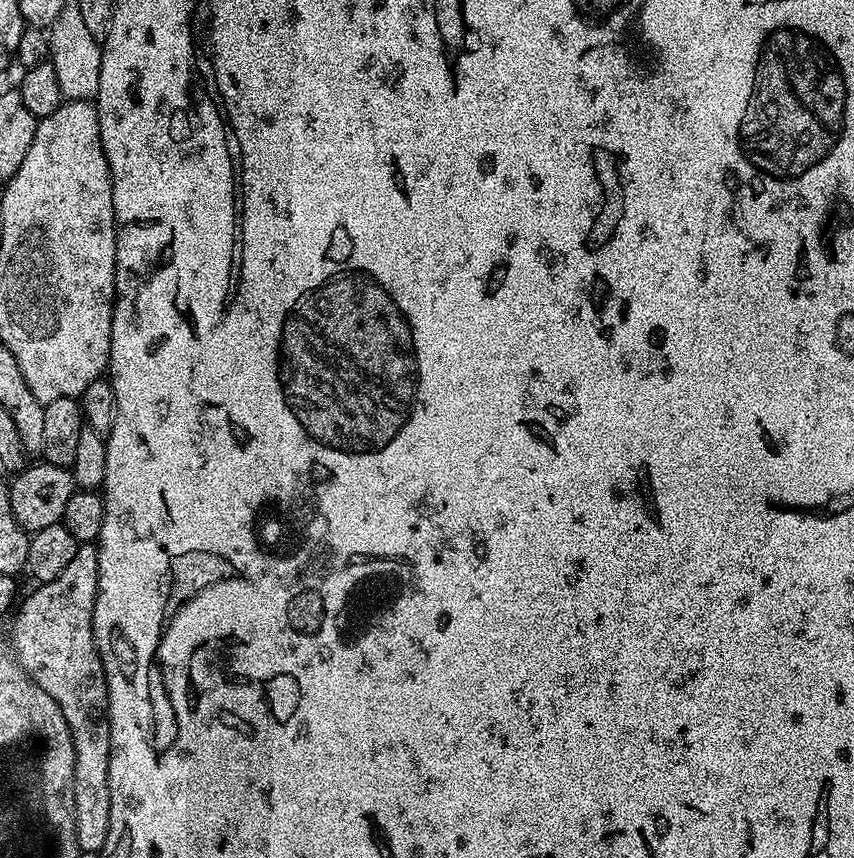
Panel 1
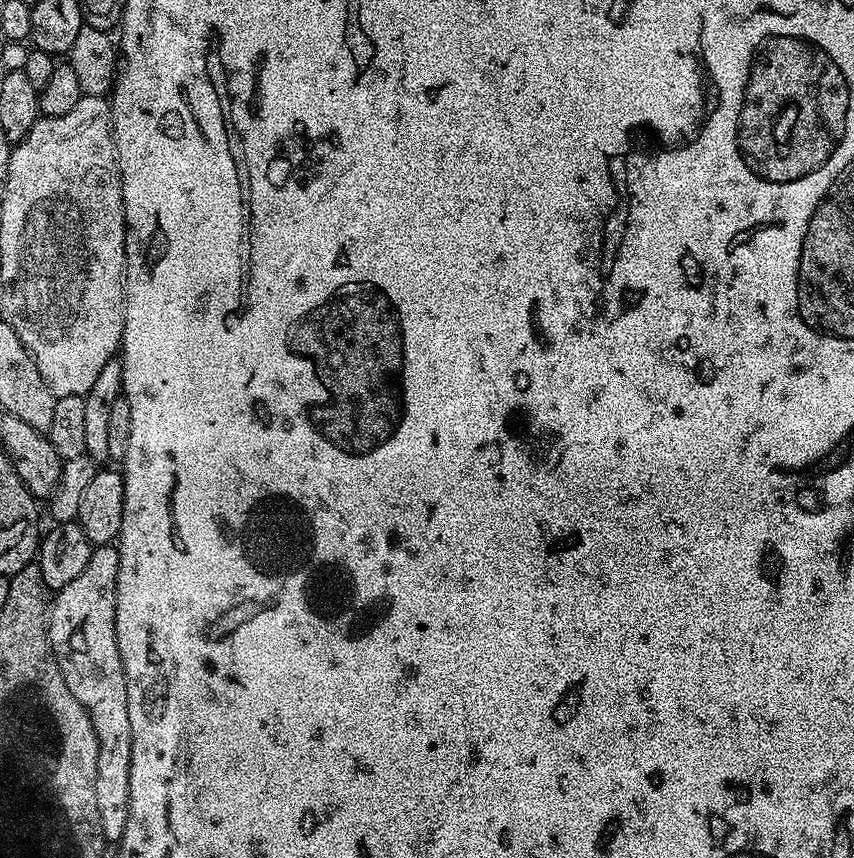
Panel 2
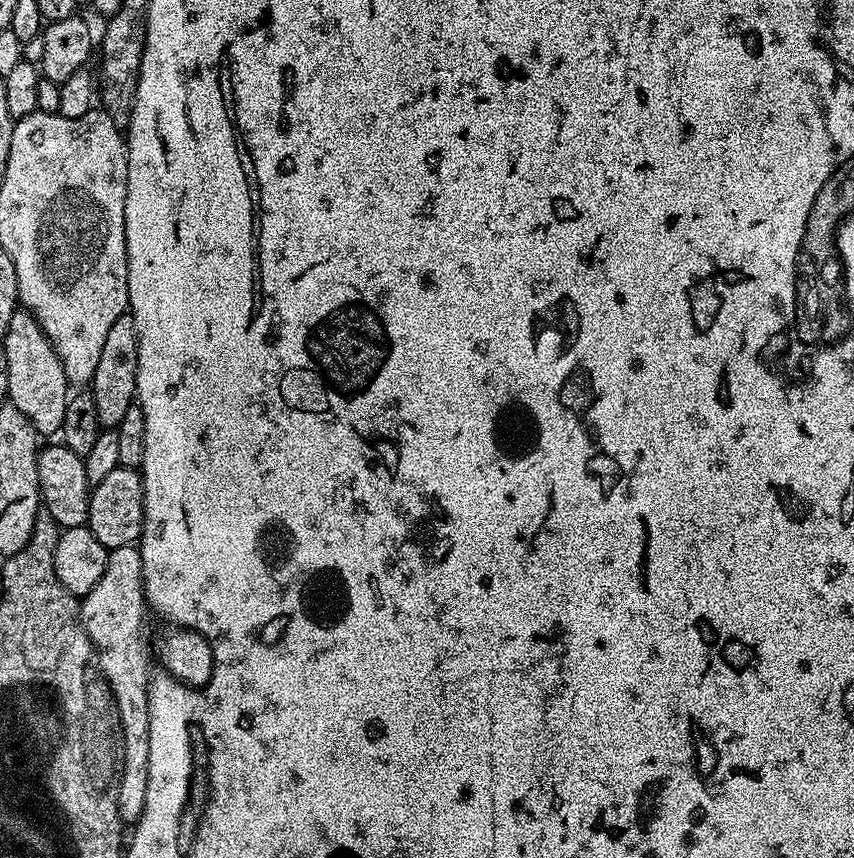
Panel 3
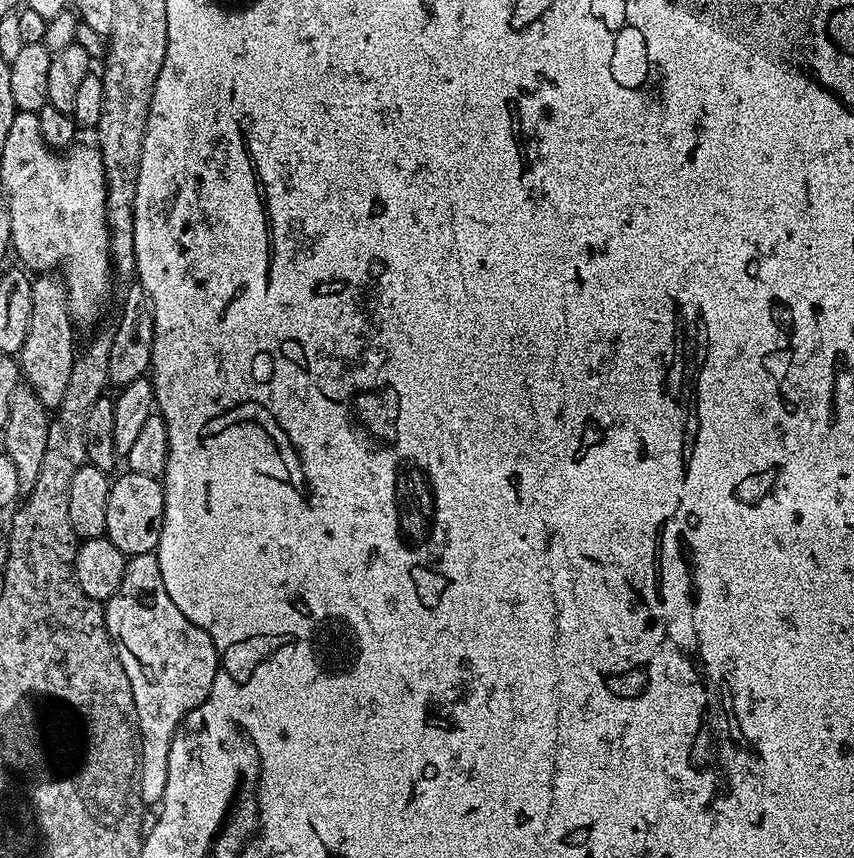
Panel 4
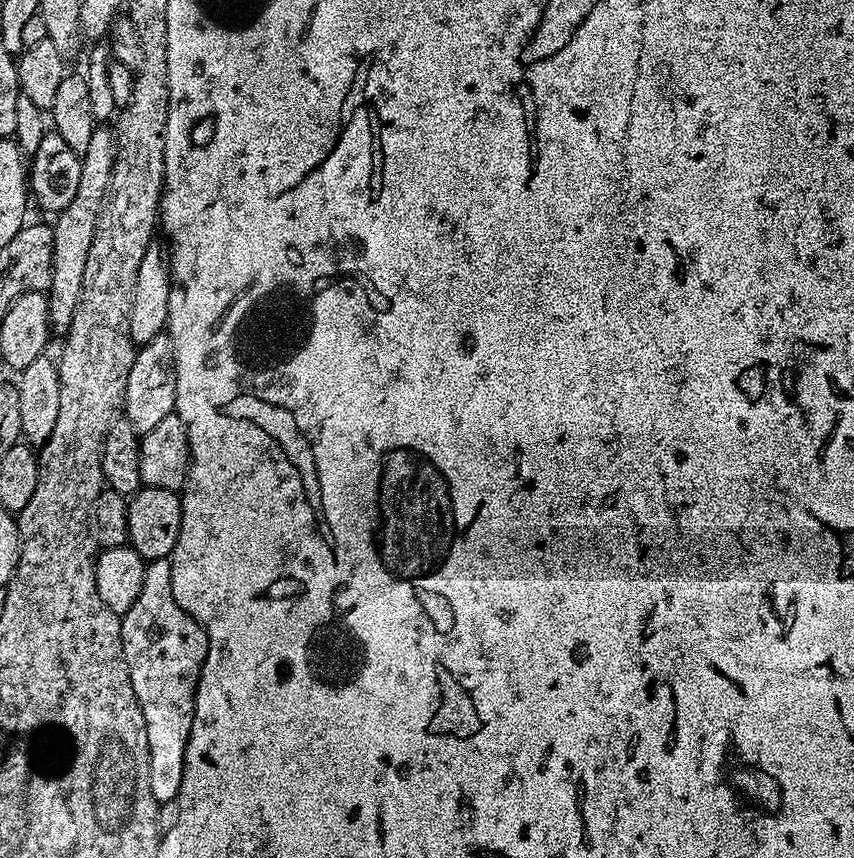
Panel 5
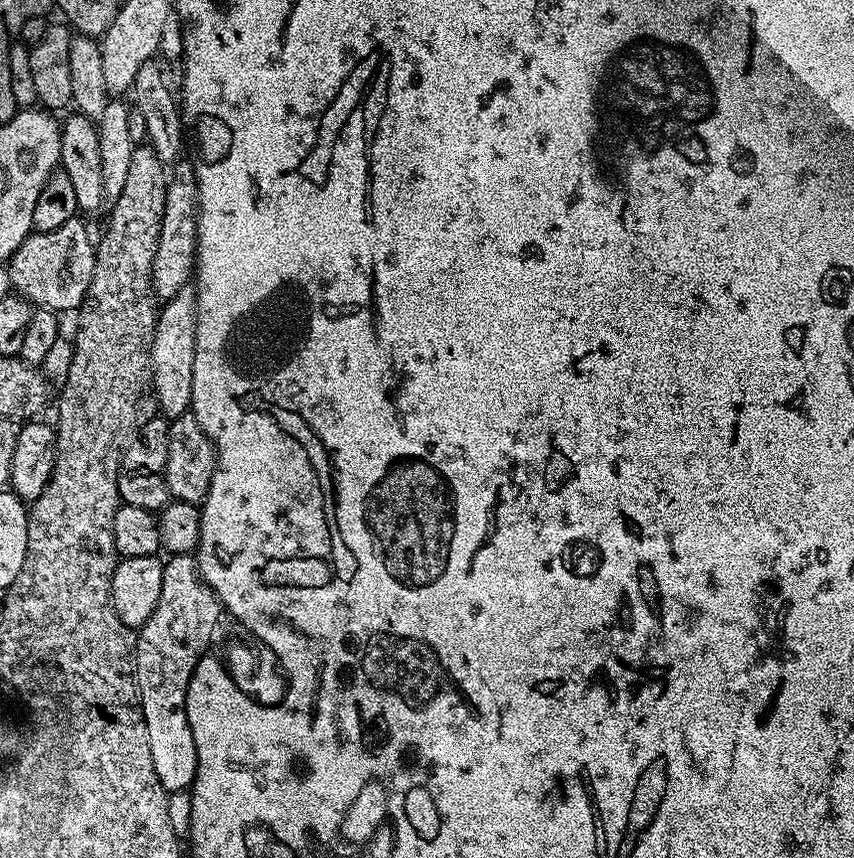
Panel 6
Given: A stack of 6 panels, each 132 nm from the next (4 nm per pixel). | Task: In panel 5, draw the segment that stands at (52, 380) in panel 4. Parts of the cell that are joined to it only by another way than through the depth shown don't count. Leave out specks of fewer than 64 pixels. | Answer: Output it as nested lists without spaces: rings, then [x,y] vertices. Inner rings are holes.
[[[98,126],[94,134],[90,134],[90,146],[82,153],[82,175],[78,181],[78,191],[70,201],[70,206],[62,210],[55,217],[56,224],[51,225],[54,238],[54,258],[52,259],[52,277],[46,293],[48,297],[48,320],[52,324],[52,332],[58,334],[67,333],[70,322],[74,318],[74,310],[78,306],[78,294],[82,294],[82,274],[86,271],[86,258],[90,255],[90,242],[94,242],[94,230],[98,226],[98,218],[104,209],[104,196],[108,192],[110,174],[116,157],[116,133],[111,127]]]

